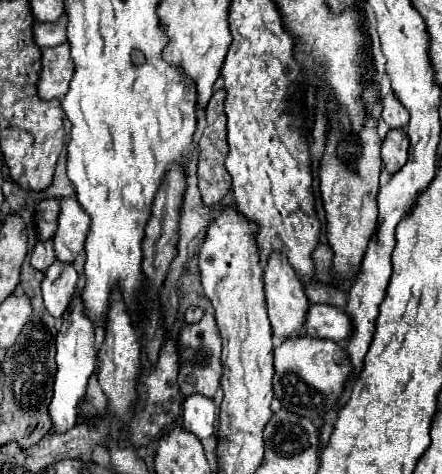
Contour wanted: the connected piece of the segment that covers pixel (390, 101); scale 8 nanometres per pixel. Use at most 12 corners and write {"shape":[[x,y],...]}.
{"shape":[[395,93],[385,95],[381,117],[389,129],[405,129],[409,113]]}

